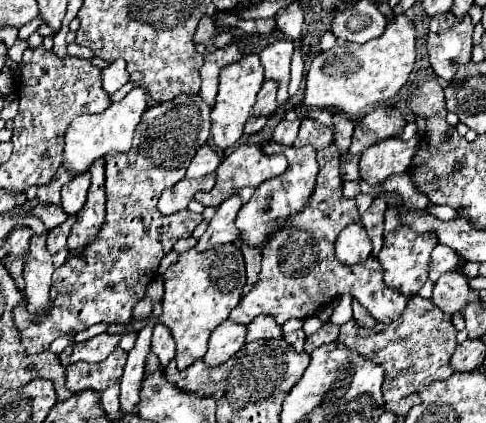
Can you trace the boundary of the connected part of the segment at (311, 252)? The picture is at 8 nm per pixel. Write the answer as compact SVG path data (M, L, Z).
M306 118L300 124L298 138L294 146L314 146L316 160L318 160L318 178L314 194L310 196L304 210L284 228L274 232L270 238L270 248L262 252L262 270L254 288L238 302L238 306L230 312L230 320L238 324L248 324L258 314L274 316L278 324L284 324L290 318L310 318L322 306L330 304L332 300L350 294L356 298L377 322L392 322L400 317L408 298L398 296L398 292L390 290L382 280L382 266L378 260L368 258L362 264L346 268L334 260L334 240L338 232L354 222L360 220L356 202L342 196L342 178L338 172L340 166L340 152L334 144L334 134L330 128L320 124L314 118Z

